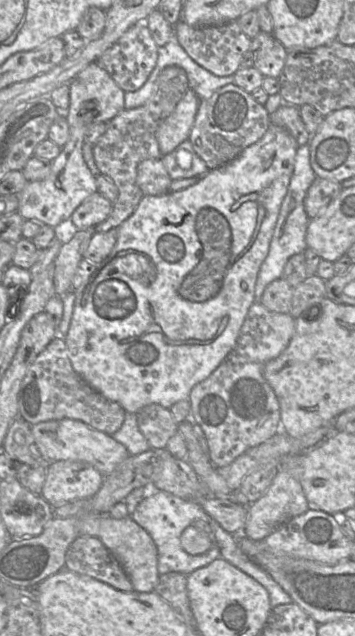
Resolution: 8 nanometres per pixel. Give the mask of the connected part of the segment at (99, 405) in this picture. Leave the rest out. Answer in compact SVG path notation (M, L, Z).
M57 336L29 366L18 394L19 417L30 425L49 420L74 419L112 435L125 419L126 411L89 386L73 369L64 337Z

